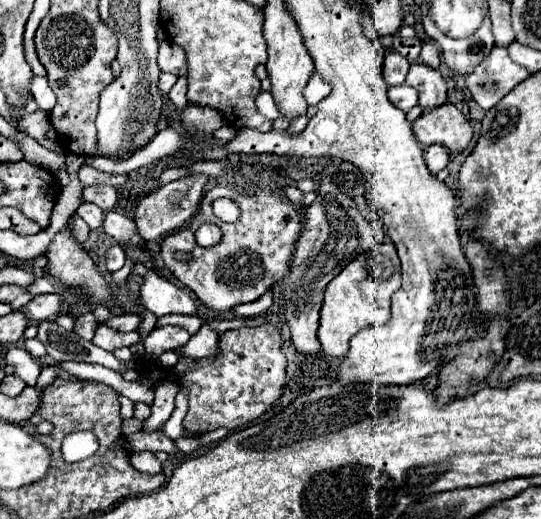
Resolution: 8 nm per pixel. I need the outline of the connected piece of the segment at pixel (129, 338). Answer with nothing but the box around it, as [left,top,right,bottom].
[92,329,138,351]

